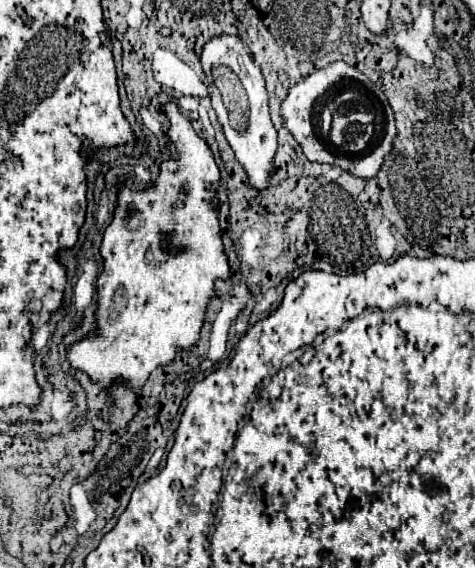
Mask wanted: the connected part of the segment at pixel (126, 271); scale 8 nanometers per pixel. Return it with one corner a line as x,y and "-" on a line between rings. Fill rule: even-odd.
161,103
159,111
169,121
165,137
169,139
175,157
161,163
159,177
151,187
135,191
129,185
117,185
117,209
101,243
103,273
97,277
97,327
87,335
87,339
73,343
67,351
69,365
85,371
101,389
129,385
137,395
157,367
169,365
177,357
177,351
189,351
197,345
207,307
211,299
215,299
215,281
231,277
217,215
217,189
221,185
219,165
205,139
199,137
191,121
181,115
177,103
-
183,187
187,187
185,203
183,207
177,207
-
129,207
139,211
139,227
127,227
125,217

